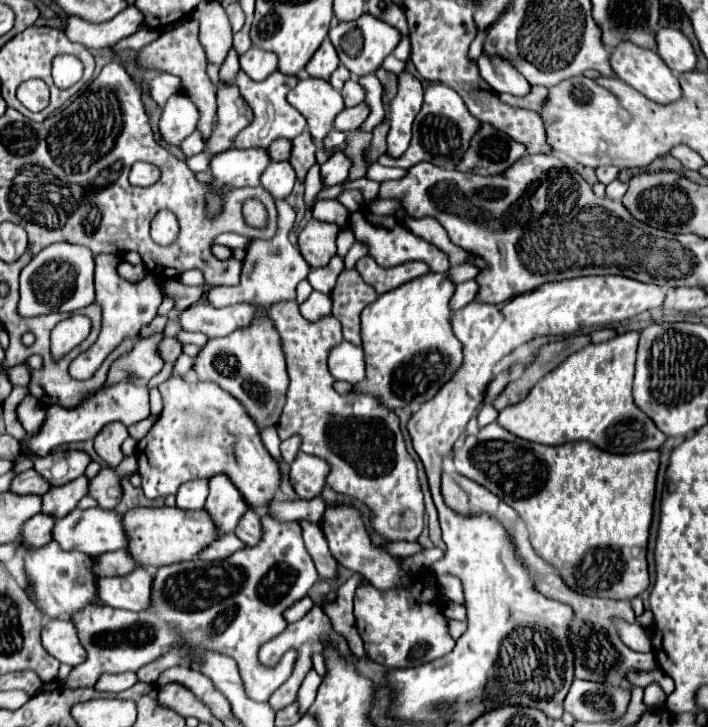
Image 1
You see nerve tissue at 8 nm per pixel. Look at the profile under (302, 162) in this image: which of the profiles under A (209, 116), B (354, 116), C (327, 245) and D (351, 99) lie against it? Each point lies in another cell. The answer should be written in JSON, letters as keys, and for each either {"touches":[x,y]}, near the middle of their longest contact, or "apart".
{"A":"apart","B":"apart","C":"apart","D":"apart"}

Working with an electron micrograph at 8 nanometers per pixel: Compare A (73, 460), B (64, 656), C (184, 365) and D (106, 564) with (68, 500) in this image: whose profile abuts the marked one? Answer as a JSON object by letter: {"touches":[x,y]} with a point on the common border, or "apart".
{"A":{"touches":[69,481]},"B":"apart","C":"apart","D":"apart"}

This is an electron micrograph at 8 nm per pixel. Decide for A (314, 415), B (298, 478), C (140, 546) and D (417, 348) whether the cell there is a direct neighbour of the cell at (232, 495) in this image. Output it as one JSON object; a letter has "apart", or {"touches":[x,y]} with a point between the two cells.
{"A":"apart","B":"apart","C":{"touches":[212,519]},"D":"apart"}

